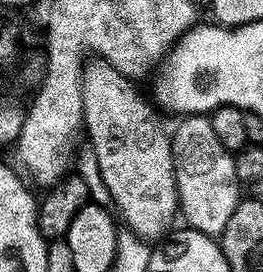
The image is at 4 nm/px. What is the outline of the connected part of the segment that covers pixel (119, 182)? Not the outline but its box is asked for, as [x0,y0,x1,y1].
[80,61,179,240]

